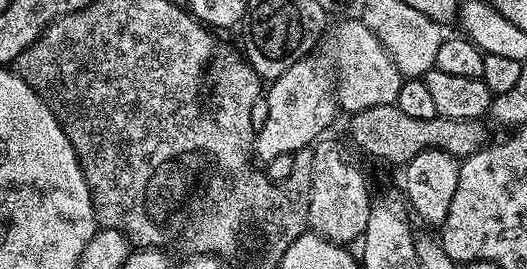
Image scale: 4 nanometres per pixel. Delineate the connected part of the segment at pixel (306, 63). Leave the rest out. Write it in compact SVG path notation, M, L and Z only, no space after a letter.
M307 57L296 61L280 77L269 84L264 98L268 105L268 117L264 127L254 136L253 158L265 165L272 157L294 155L321 140L322 135L330 127L334 114L339 114L336 79L331 68L326 67L315 57Z

